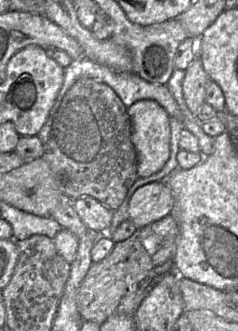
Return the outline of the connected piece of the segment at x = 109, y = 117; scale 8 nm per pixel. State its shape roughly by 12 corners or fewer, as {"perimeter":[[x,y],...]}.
{"perimeter":[[77,80],[42,159],[66,200],[118,209],[139,178],[128,108]]}

